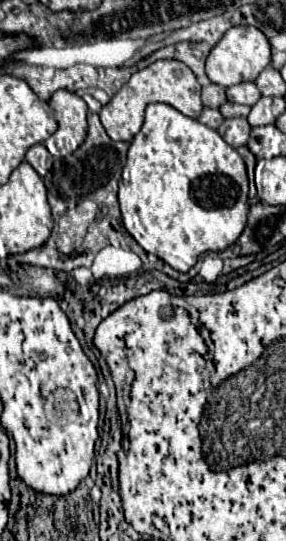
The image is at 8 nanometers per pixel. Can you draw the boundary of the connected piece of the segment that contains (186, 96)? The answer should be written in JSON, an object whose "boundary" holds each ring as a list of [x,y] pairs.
{"boundary":[[[154,61],[142,71],[136,71],[130,81],[110,99],[108,105],[100,111],[100,121],[114,141],[130,141],[144,123],[144,109],[148,103],[168,103],[186,117],[198,119],[204,105],[200,101],[200,83],[196,81],[194,73],[180,61]]]}

